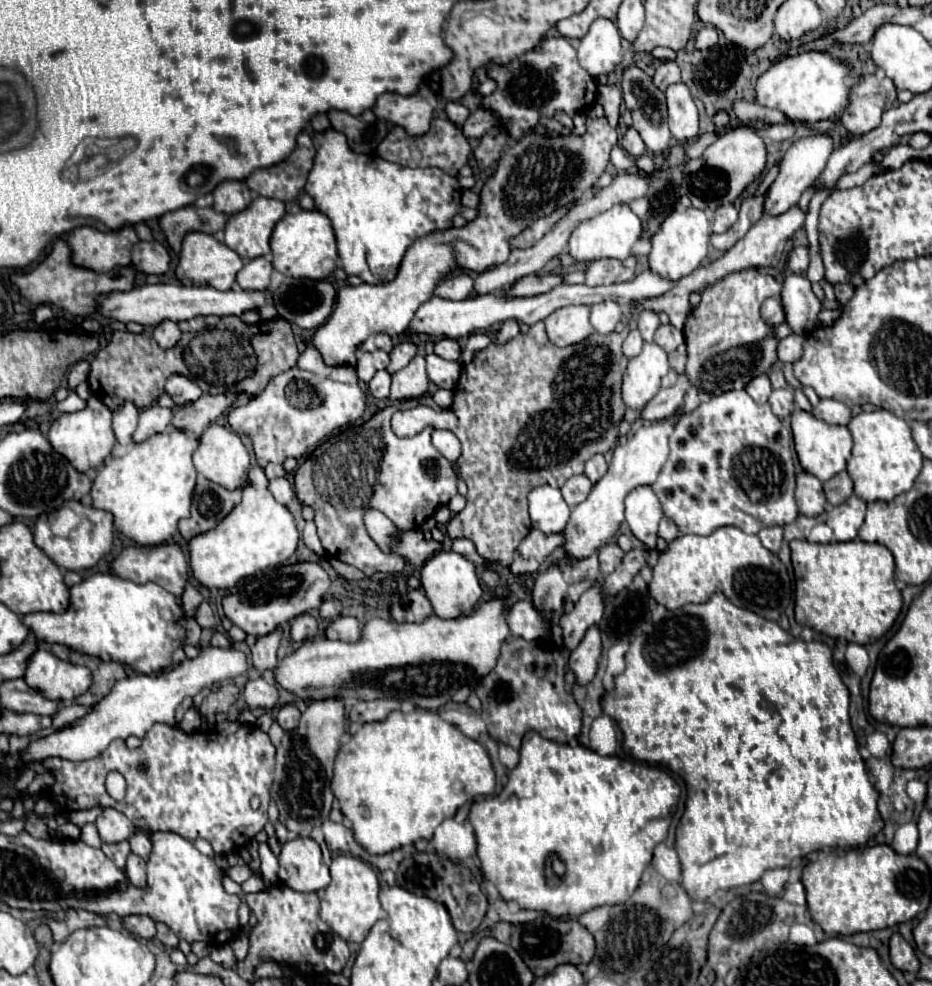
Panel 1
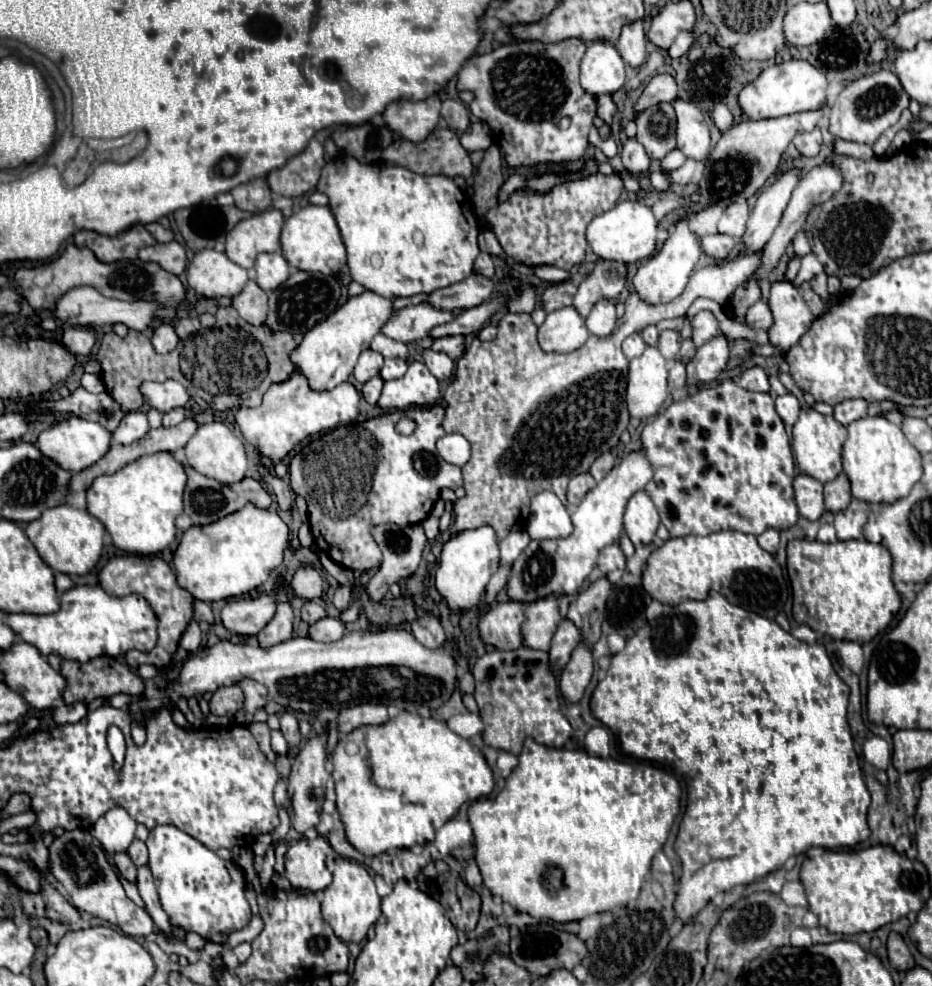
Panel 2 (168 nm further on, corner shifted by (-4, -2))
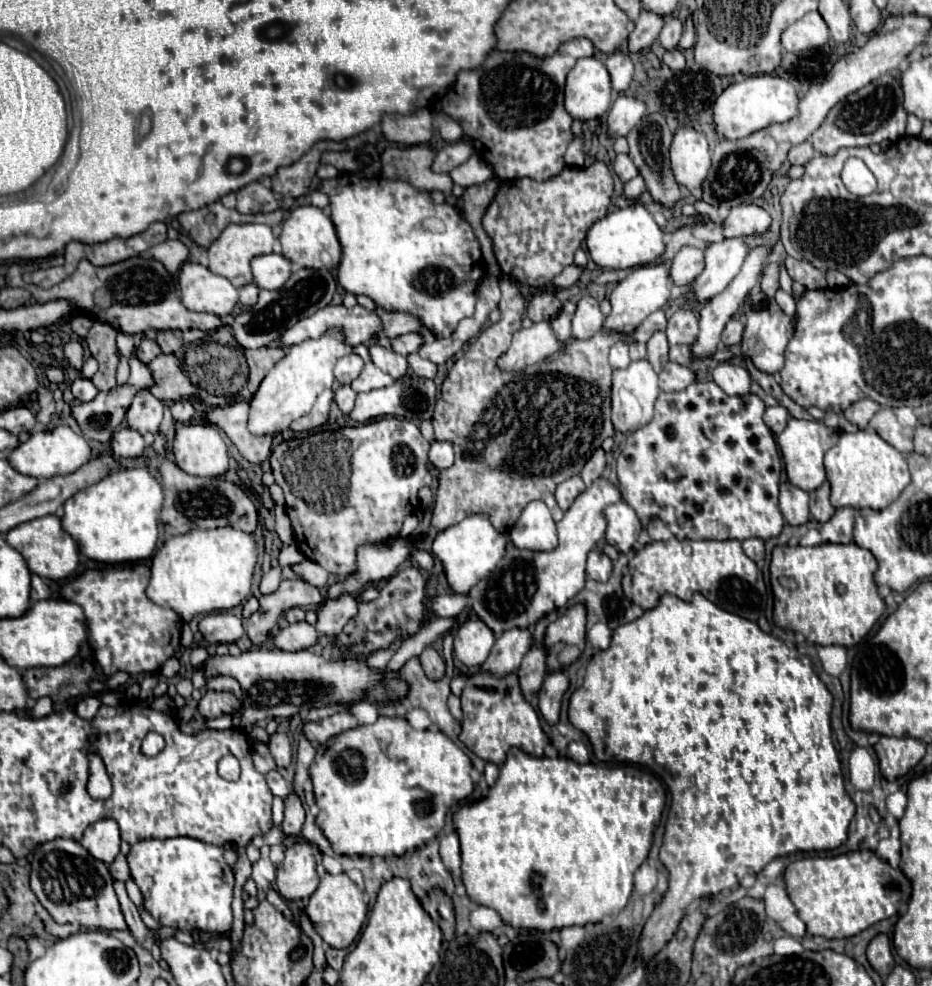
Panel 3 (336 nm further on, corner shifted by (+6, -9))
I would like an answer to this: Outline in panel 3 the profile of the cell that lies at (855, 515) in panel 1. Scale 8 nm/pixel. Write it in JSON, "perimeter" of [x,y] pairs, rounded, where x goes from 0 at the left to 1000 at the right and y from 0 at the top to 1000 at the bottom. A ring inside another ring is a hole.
{"perimeter":[[[903,514],[897,516],[895,524],[880,534],[880,543],[884,551],[914,551],[916,537],[916,516]]]}

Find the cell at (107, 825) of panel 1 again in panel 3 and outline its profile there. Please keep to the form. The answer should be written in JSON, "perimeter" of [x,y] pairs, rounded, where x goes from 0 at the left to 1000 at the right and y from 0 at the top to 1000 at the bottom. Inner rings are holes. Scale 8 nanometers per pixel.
{"perimeter":[[[103,833],[97,837],[86,853],[99,869],[112,875],[120,875],[129,865],[129,841],[124,833]]]}

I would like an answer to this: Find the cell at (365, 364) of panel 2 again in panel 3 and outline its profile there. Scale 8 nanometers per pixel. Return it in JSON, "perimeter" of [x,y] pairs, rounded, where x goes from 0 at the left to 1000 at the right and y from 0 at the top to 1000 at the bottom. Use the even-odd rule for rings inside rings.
{"perimeter":[[[376,358],[376,360],[365,362],[363,368],[361,368],[361,372],[358,372],[358,382],[361,382],[361,386],[367,388],[367,390],[376,390],[376,386],[378,386],[380,382],[384,382],[384,378],[388,376],[388,370],[391,370],[391,366],[388,366],[388,362],[382,360],[382,358]]]}

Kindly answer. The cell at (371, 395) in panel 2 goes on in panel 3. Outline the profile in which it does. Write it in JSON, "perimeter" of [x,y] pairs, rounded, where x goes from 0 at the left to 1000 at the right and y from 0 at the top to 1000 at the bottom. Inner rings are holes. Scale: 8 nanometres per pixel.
{"perimeter":[[[373,390],[358,392],[358,407],[367,419],[376,419],[376,415],[380,413],[380,405],[382,405],[382,399]]]}

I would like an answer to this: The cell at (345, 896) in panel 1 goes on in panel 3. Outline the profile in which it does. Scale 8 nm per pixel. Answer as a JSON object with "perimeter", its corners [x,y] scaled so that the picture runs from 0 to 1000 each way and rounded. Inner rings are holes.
{"perimeter":[[[365,885],[365,887],[348,887],[343,891],[343,898],[341,902],[335,906],[330,918],[326,920],[328,928],[333,930],[337,942],[341,944],[341,948],[358,962],[371,962],[386,946],[388,942],[388,936],[393,932],[393,926],[395,926],[395,918],[391,914],[391,906],[382,900],[382,896],[371,887],[371,885]]]}

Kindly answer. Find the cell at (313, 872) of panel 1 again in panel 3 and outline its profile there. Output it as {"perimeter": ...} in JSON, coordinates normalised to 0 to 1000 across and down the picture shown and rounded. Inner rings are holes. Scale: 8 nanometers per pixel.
{"perimeter":[[[320,853],[305,863],[305,873],[296,883],[296,898],[305,912],[330,912],[341,900],[339,871],[335,865],[335,857],[328,853]]]}

